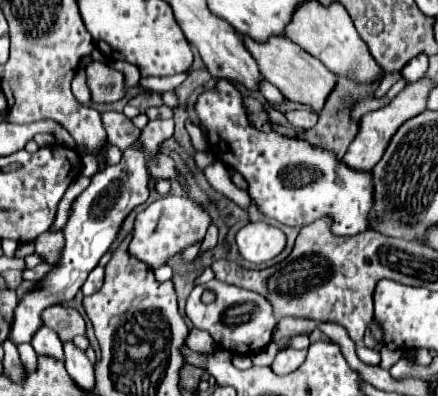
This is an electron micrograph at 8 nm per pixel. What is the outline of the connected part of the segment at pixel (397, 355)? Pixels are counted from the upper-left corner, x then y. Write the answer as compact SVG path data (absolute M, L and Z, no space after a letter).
M387 343L383 346L380 351L381 363L380 367L385 370L390 370L390 368L402 357L402 349L398 348L394 343Z

